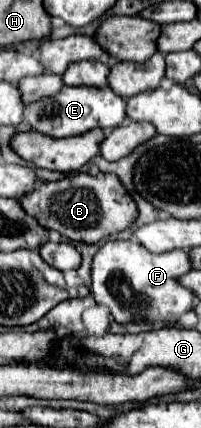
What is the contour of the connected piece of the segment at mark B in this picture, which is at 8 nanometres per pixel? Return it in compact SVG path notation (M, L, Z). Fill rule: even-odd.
M73 173L61 181L39 183L37 191L31 191L25 199L21 199L21 205L29 211L29 215L41 219L41 223L45 223L51 231L87 245L95 245L113 233L129 229L139 215L133 197L125 191L115 173L97 173L95 177L89 173Z

